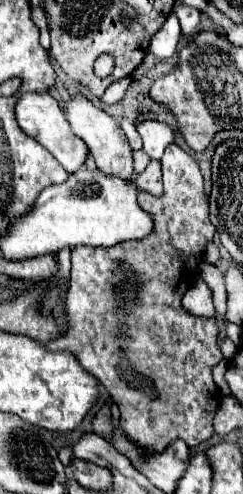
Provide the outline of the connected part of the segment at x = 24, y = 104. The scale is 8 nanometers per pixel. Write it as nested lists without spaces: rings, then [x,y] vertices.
[[[28,92],[28,94],[22,94],[16,102],[16,120],[18,120],[18,126],[28,134],[32,136],[36,142],[40,142],[60,164],[62,168],[72,174],[74,170],[82,168],[84,166],[84,160],[88,158],[88,148],[86,144],[70,130],[70,124],[66,120],[66,114],[64,110],[60,108],[58,100],[52,98],[48,92]]]

